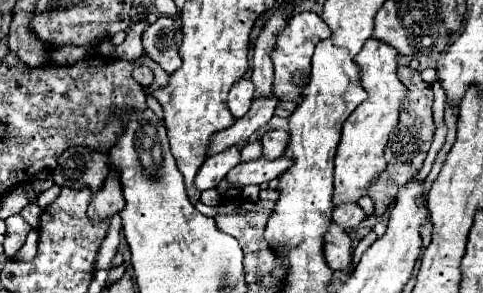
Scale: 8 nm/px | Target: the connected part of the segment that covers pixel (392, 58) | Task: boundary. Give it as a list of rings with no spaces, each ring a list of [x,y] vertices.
[[[368,39],[362,51],[356,55],[356,65],[360,67],[360,85],[368,93],[368,99],[360,103],[356,111],[352,111],[342,127],[342,139],[336,153],[336,187],[332,197],[334,207],[342,203],[356,203],[386,169],[384,147],[398,123],[400,103],[404,101],[404,95],[408,95],[408,89],[396,77],[396,59],[396,49],[386,47],[378,39]]]

